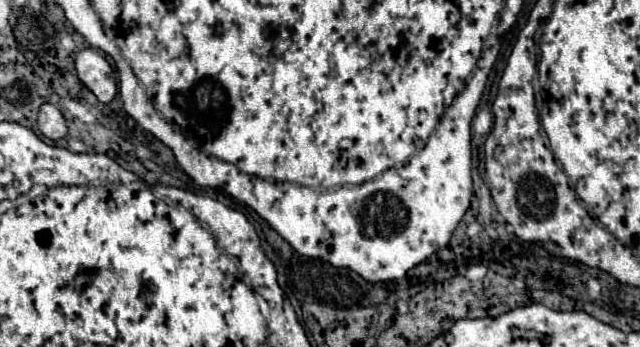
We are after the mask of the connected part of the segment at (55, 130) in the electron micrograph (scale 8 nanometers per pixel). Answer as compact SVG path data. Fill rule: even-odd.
M43 103L43 105L41 105L37 123L39 123L39 131L41 131L47 139L57 141L57 139L61 139L61 137L67 133L65 117L63 117L61 111L57 109L57 105L53 105L53 103Z

